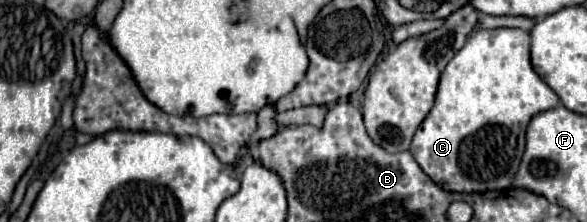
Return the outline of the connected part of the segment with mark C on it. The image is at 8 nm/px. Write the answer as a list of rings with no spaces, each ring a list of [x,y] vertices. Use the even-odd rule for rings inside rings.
[[[477,29],[443,69],[435,105],[419,125],[411,143],[411,153],[429,179],[443,185],[445,191],[473,193],[511,187],[525,151],[527,123],[533,115],[559,105],[557,93],[531,67],[529,43],[529,31],[523,29]]]

